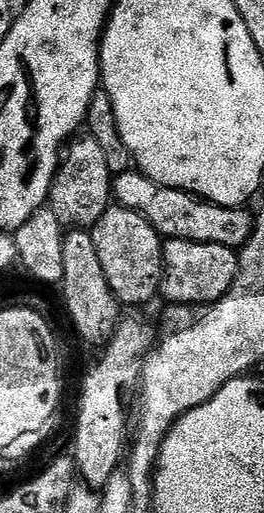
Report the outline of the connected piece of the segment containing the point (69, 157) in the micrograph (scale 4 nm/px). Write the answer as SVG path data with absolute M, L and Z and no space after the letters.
M93 136L74 138L66 148L58 164L56 177L49 192L49 210L55 213L61 227L72 230L88 230L112 204L113 176L107 169L107 157Z

